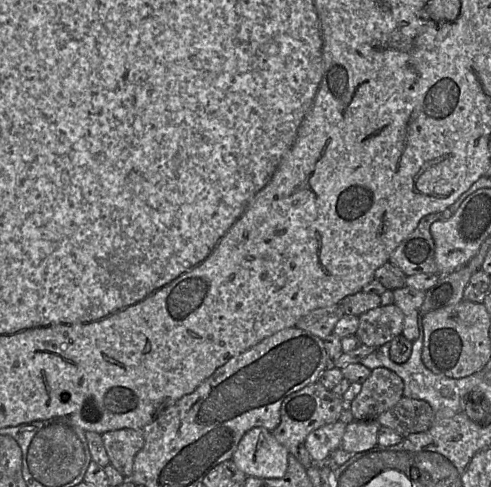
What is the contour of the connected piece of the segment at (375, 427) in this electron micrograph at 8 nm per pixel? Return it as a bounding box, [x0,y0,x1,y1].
[341,421,381,454]

